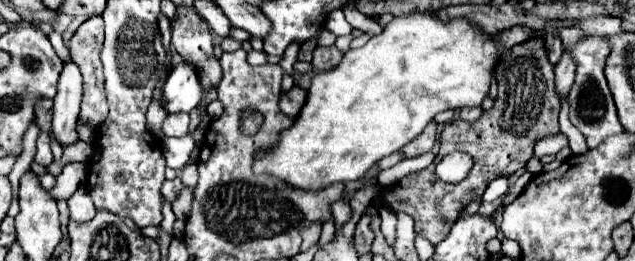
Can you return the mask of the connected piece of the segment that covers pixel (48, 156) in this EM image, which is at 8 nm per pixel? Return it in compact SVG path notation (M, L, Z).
M39 134L37 138L37 154L35 154L35 162L41 164L51 164L53 162L53 154L51 154L51 144L49 144L49 136L47 134Z

